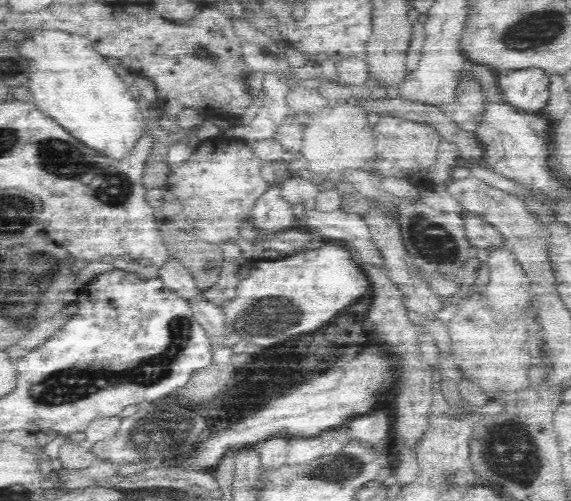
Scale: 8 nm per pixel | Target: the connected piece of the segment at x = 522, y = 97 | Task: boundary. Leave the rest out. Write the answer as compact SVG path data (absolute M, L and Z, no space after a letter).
M539 69L497 74L497 85L503 100L529 113L537 113L545 105L547 77Z

